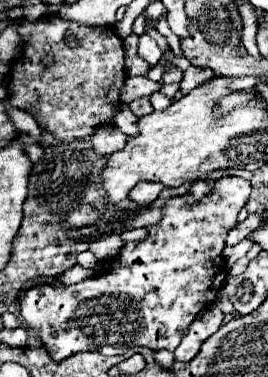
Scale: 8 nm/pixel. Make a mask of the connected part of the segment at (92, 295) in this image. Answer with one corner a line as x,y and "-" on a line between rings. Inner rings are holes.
220,177
214,181
212,191
202,201
190,201
192,195
170,197
162,207
162,219
156,225
148,225
148,237
140,243
126,243
114,257
114,267
92,275
70,287
36,285
20,299
20,315
30,331
34,331
52,359
60,361
78,351
98,351
102,355
122,355
132,347
150,347
174,351
180,345
182,335
200,311
214,303
222,281
226,279
226,267
222,261
222,249
226,245
228,227
234,227
238,213
248,201
250,181
242,177

